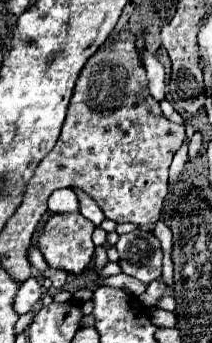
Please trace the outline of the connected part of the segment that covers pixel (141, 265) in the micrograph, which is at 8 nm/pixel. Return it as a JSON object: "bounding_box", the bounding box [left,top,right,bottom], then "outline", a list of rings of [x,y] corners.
{"bounding_box":[115,229,161,283],"outline":[[[133,229],[127,235],[121,235],[115,249],[119,251],[119,265],[123,273],[149,283],[161,277],[161,243],[159,239],[145,229]]]}

